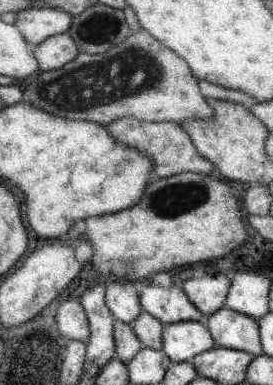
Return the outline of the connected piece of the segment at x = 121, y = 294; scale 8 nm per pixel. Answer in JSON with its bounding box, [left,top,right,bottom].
[105,280,143,323]

